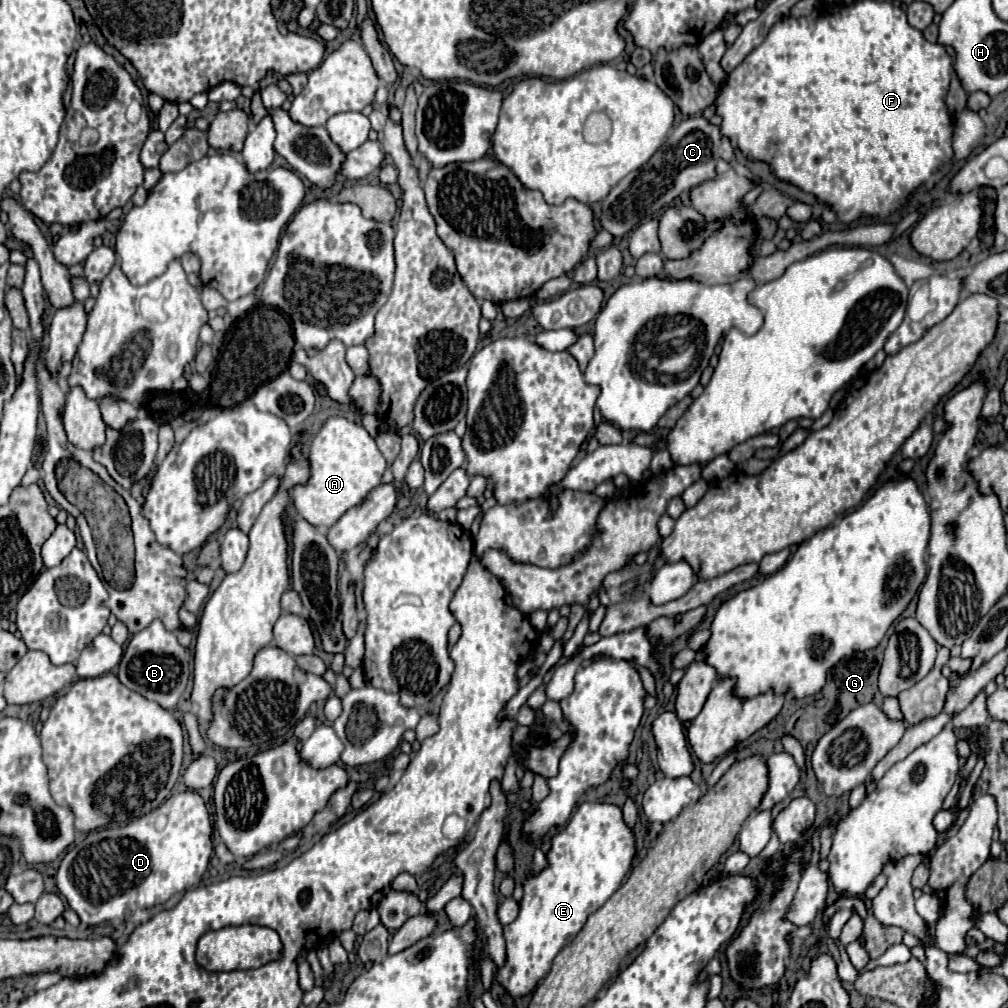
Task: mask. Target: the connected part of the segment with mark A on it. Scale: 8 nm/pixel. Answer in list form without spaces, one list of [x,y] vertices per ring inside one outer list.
[[[328,418],[320,432],[314,436],[308,450],[312,478],[304,486],[296,486],[292,492],[294,506],[304,520],[312,526],[332,526],[336,520],[360,504],[366,494],[382,482],[386,460],[376,446],[376,440],[364,430],[362,424],[354,424],[346,418]]]

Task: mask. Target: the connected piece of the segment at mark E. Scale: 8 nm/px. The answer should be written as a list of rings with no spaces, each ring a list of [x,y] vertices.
[[[584,802],[572,814],[572,820],[554,834],[552,850],[548,852],[548,866],[530,880],[524,880],[524,898],[520,902],[520,914],[514,922],[504,926],[506,938],[506,964],[496,972],[496,980],[512,994],[524,996],[528,994],[548,972],[552,960],[574,940],[574,936],[582,930],[588,916],[594,914],[622,884],[624,876],[628,874],[634,858],[634,834],[624,824],[622,810],[614,804],[598,804],[598,802]]]

